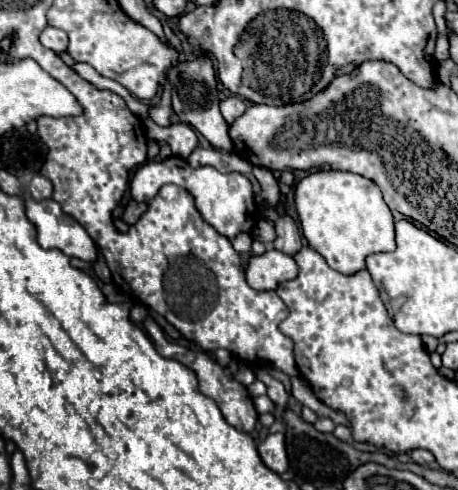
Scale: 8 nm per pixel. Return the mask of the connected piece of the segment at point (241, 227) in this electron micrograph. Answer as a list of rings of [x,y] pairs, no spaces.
[[[168,157],[164,161],[148,161],[140,165],[132,173],[130,181],[130,193],[134,201],[152,201],[160,187],[164,185],[178,185],[186,189],[196,203],[196,209],[200,211],[202,219],[210,223],[218,233],[222,233],[228,239],[234,239],[238,233],[248,233],[258,223],[258,209],[252,199],[252,185],[242,173],[220,173],[214,167],[198,167],[192,169],[186,159],[182,157]]]

